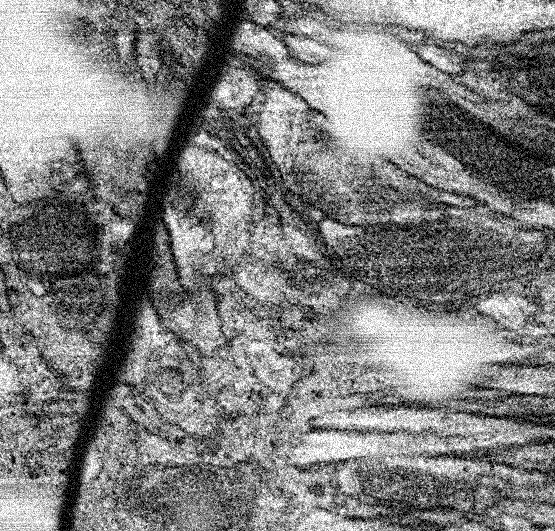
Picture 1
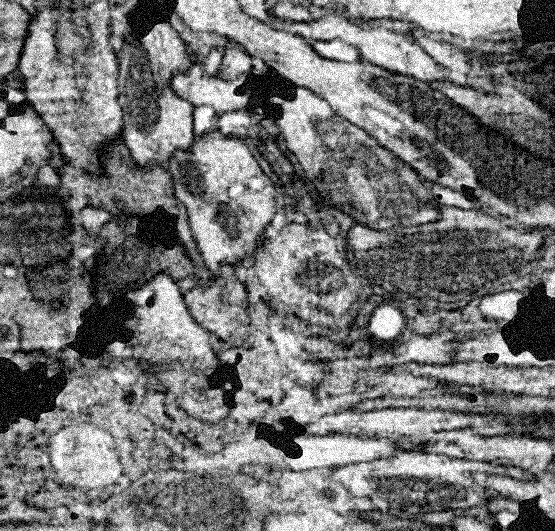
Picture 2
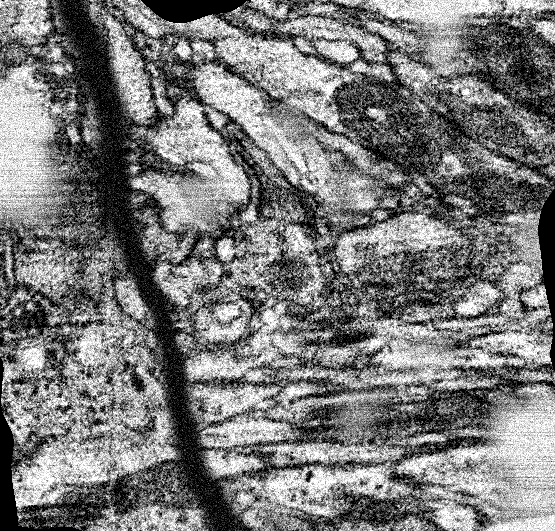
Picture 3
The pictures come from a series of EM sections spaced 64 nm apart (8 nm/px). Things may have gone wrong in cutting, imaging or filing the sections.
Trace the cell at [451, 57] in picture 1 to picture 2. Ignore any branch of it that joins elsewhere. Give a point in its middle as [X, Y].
[454, 60]

